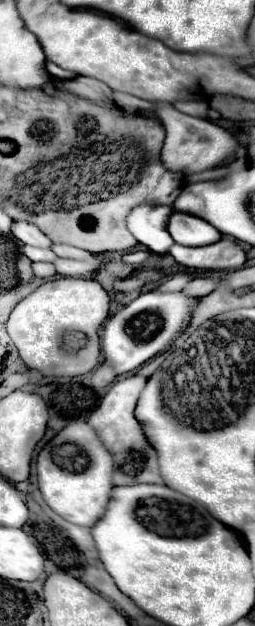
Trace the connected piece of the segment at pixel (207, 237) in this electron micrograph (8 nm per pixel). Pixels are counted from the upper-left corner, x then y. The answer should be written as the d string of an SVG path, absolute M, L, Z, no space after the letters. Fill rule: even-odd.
M175 211L169 217L169 233L175 239L175 243L185 245L185 247L211 245L223 237L207 221L195 217L195 215L189 215L189 213L179 213L179 211Z

